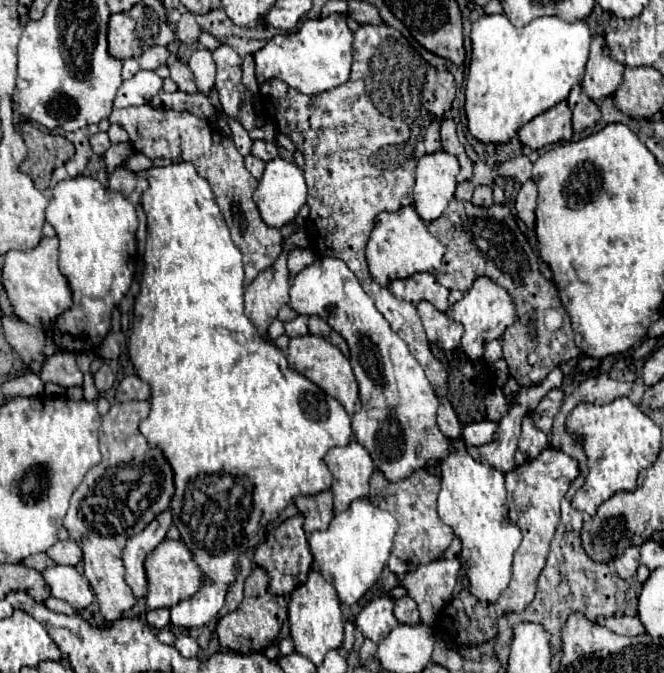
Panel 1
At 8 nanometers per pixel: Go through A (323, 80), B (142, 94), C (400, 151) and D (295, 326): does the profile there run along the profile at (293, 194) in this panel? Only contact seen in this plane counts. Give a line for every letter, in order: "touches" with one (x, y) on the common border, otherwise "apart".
A: apart
B: apart
C: touches (305, 184)
D: apart

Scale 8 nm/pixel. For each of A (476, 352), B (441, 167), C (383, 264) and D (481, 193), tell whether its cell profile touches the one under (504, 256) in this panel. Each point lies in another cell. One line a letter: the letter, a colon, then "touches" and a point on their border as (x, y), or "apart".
A: touches (506, 291)
B: touches (442, 212)
C: touches (440, 243)
D: touches (480, 205)

